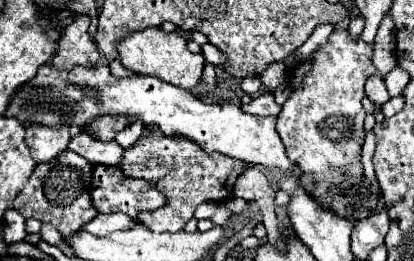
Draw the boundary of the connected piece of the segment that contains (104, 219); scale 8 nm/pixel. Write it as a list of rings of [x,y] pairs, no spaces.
[[[115,212],[115,214],[99,214],[97,218],[93,218],[87,226],[83,226],[81,230],[93,234],[93,236],[107,236],[115,230],[129,230],[137,224],[137,220],[129,218],[127,214]]]

